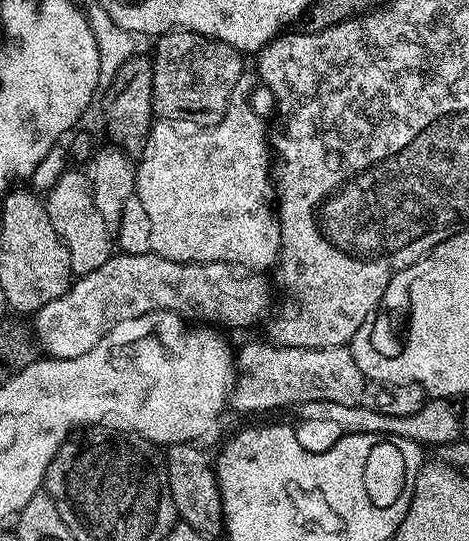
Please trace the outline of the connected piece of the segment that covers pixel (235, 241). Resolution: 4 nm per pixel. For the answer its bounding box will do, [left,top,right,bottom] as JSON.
[135,75,281,271]

